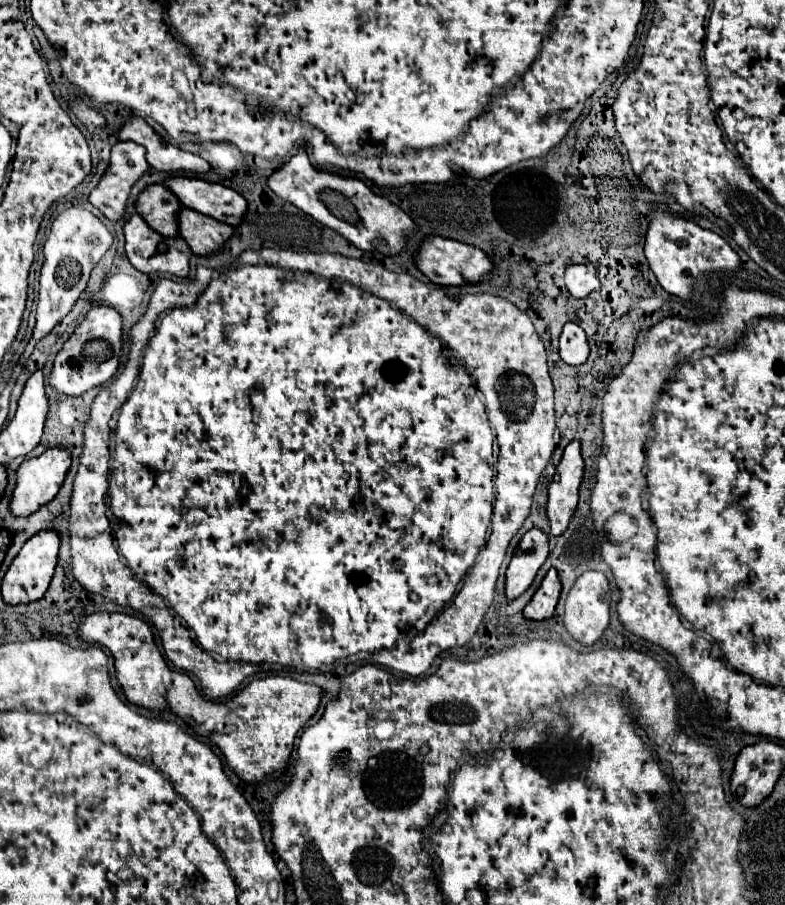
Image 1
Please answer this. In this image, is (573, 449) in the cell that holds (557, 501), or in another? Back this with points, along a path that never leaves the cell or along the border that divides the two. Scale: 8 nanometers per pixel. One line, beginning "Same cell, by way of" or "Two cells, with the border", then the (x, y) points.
Same cell, by way of (561, 494)

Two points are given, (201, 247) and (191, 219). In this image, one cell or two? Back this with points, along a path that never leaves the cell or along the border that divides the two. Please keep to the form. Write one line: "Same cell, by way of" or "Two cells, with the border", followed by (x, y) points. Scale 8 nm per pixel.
Same cell, by way of (199, 231)

